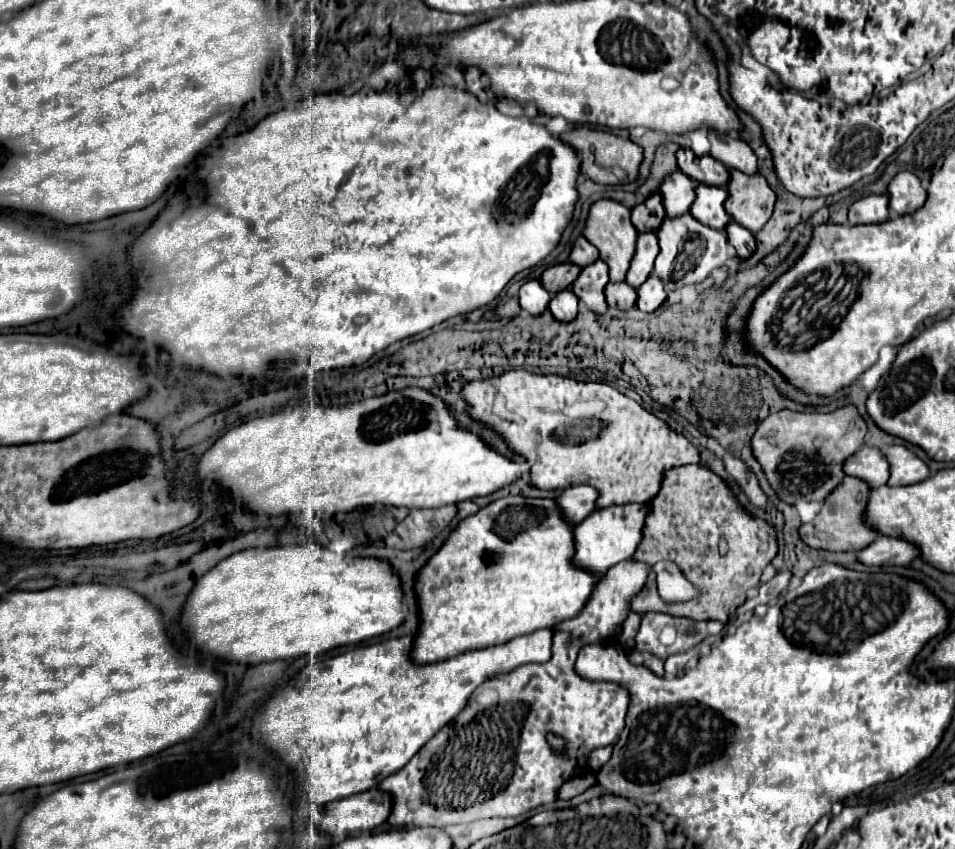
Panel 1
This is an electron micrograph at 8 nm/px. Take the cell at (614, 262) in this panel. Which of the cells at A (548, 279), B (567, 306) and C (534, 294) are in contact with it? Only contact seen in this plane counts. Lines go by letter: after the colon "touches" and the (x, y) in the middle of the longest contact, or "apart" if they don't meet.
A: apart
B: apart
C: apart

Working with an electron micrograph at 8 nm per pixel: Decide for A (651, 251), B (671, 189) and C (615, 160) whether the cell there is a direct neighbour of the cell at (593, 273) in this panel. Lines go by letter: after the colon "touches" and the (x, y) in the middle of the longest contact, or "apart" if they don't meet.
A: apart
B: apart
C: apart

